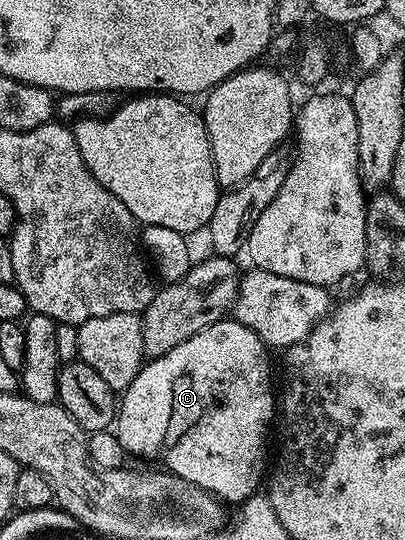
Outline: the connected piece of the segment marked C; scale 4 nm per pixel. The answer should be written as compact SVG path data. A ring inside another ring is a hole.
M226 316L183 344L175 344L171 352L148 359L119 398L115 433L126 455L162 462L168 473L210 491L222 503L244 504L258 493L257 485L262 485L267 474L265 429L275 418L275 382L273 386L268 353L265 342L251 328Z

